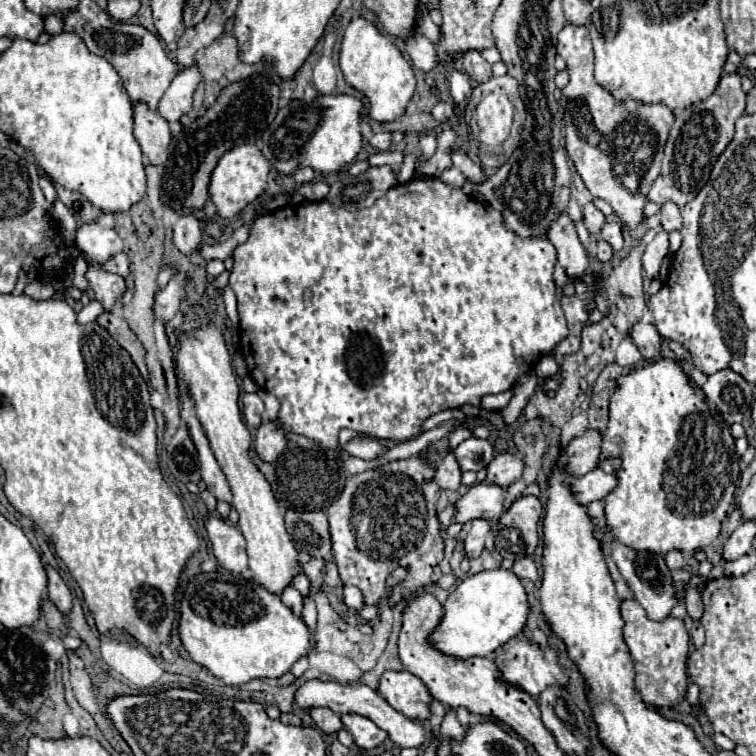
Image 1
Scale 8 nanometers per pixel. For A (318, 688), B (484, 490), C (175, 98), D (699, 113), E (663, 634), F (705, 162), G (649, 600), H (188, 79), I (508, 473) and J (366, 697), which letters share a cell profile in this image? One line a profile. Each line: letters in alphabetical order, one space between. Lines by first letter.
A J
B
C H
D F
E
G
I

